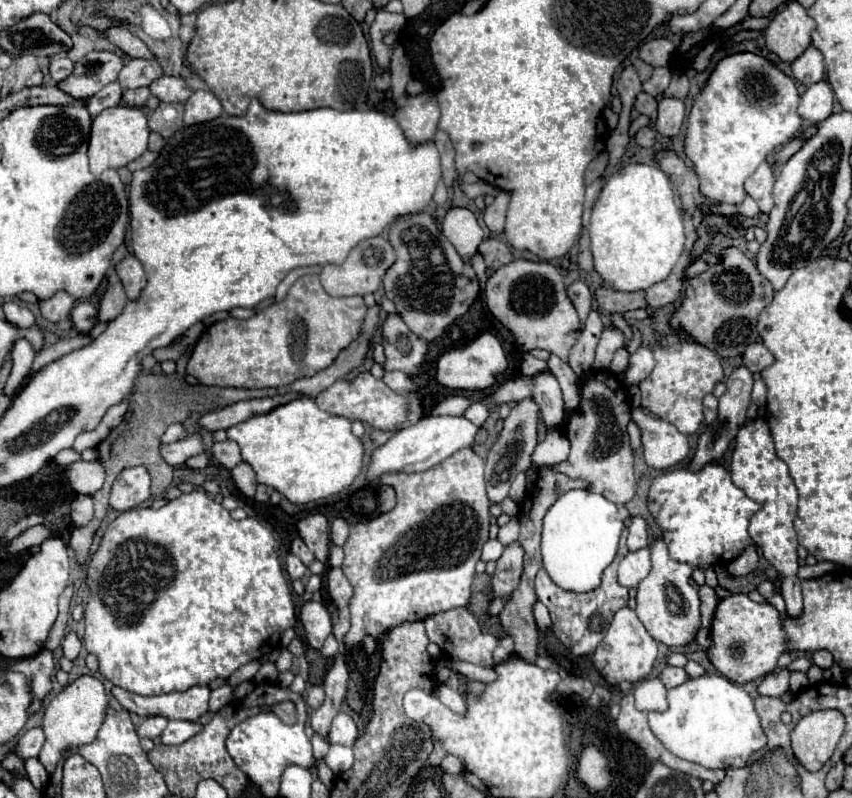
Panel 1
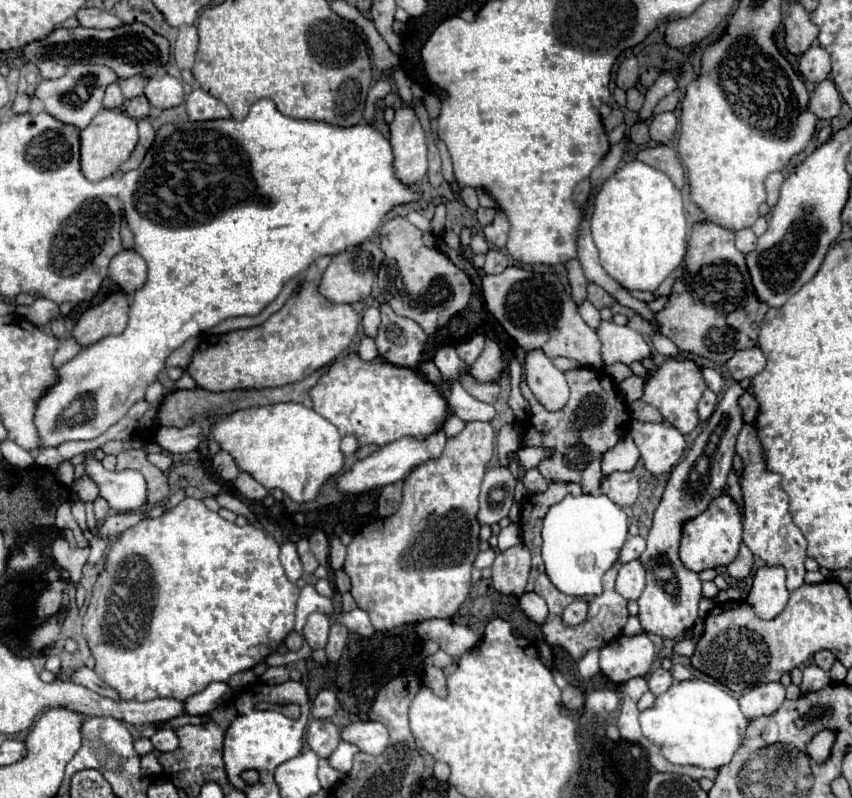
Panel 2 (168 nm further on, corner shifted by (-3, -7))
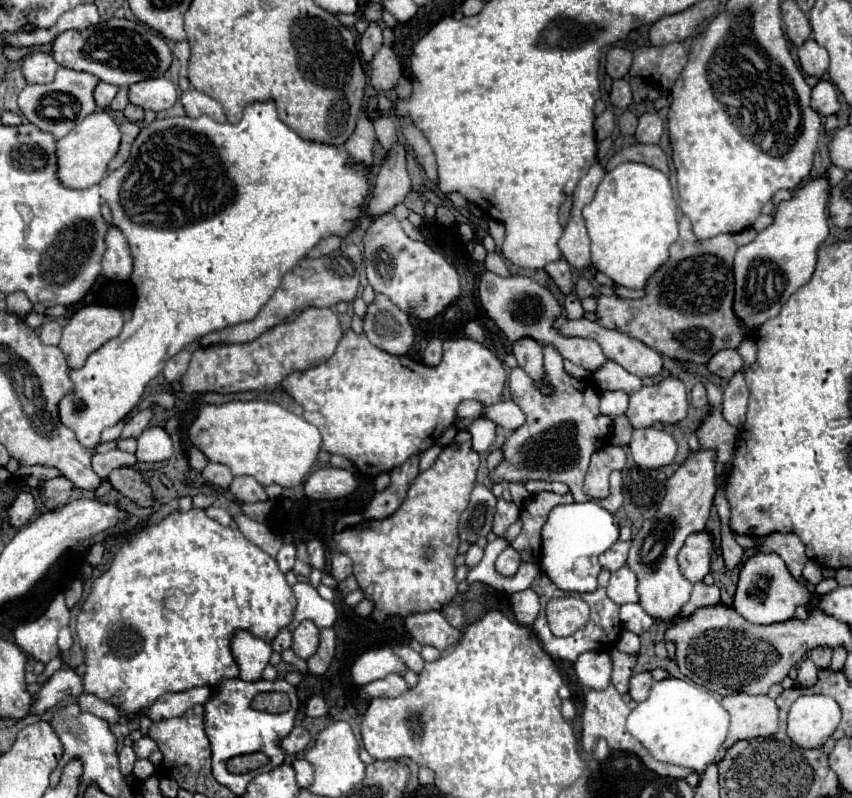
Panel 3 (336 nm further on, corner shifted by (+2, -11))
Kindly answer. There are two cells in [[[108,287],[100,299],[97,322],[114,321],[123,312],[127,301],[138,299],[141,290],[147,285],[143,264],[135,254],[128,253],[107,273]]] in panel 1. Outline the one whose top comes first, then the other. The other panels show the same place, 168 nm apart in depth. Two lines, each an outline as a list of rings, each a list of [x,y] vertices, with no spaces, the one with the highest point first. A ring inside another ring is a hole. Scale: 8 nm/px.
[[[129,252],[124,259],[113,265],[112,270],[123,284],[128,300],[138,299],[141,290],[147,285],[147,278],[143,264],[135,254]]]
[[[113,270],[107,273],[108,287],[100,299],[97,311],[97,322],[108,323],[114,321],[123,312],[128,298],[123,284]]]

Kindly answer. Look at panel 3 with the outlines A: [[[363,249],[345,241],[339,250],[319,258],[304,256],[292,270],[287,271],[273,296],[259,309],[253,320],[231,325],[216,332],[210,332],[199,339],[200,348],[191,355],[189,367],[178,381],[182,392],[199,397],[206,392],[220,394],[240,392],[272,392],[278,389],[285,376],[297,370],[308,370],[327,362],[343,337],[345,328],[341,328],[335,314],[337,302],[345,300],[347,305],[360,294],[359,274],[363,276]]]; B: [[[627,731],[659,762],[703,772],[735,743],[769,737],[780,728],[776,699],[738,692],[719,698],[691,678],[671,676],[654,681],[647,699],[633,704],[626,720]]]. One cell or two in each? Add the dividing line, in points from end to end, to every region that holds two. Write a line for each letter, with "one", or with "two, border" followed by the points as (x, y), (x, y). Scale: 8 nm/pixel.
A: two, border (334, 308), (306, 307), (293, 321), (278, 323), (251, 341), (200, 347)
B: two, border (720, 698), (720, 705), (729, 716), (726, 735), (719, 745), (722, 752)

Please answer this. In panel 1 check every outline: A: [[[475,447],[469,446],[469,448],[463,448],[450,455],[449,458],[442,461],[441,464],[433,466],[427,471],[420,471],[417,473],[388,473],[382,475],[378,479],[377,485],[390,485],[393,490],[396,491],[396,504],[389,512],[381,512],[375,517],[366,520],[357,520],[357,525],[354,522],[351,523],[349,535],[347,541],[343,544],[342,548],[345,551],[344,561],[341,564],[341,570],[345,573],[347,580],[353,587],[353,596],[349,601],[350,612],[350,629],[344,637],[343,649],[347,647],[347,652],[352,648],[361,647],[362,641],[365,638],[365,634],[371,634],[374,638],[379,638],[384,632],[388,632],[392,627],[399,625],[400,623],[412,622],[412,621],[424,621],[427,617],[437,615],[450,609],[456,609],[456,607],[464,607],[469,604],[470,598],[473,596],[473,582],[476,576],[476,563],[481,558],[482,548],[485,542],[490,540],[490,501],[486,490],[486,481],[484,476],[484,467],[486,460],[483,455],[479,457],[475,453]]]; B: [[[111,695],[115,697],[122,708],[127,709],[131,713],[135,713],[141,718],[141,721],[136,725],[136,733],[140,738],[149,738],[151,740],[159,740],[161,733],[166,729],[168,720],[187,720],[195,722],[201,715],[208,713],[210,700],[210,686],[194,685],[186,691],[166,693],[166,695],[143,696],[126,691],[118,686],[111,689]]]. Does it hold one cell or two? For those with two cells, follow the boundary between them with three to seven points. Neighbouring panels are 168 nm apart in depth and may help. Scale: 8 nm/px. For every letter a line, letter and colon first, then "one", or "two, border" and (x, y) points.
A: one
B: two, border (141, 719), (150, 715), (159, 715), (167, 720)

